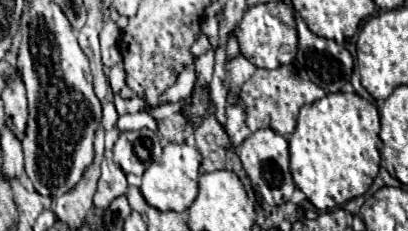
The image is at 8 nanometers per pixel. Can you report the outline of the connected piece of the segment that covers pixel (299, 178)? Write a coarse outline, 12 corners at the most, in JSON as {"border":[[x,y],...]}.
{"border":[[328,93],[288,139],[296,187],[318,211],[368,191],[376,105]]}

